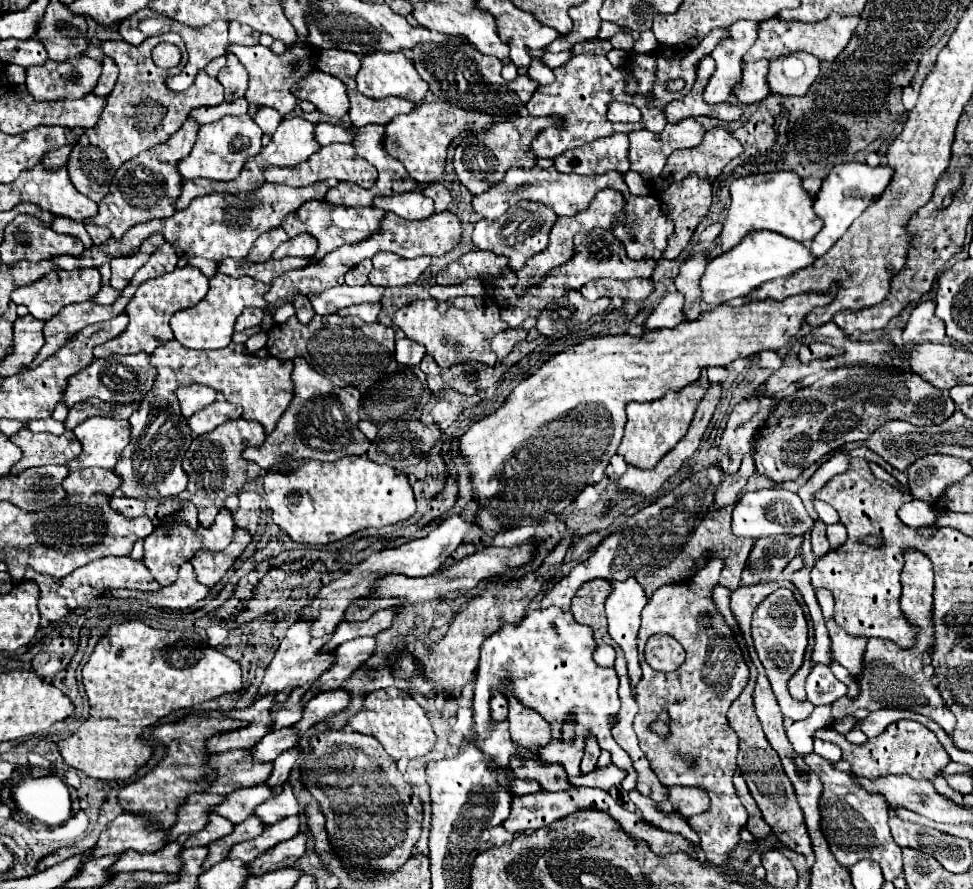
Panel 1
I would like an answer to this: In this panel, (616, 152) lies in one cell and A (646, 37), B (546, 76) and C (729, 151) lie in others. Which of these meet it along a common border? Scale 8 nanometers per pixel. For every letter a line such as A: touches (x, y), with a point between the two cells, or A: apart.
A: apart
B: apart
C: apart

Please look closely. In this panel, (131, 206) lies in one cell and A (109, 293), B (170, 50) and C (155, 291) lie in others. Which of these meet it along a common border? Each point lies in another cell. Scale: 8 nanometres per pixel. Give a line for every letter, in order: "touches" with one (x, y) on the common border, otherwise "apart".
A: apart
B: apart
C: apart

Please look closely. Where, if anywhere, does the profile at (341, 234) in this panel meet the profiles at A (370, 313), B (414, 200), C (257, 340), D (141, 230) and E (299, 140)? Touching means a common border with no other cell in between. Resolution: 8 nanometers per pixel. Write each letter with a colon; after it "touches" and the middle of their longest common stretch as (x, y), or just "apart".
A: apart
B: touches (379, 207)
C: apart
D: touches (297, 208)
E: apart

